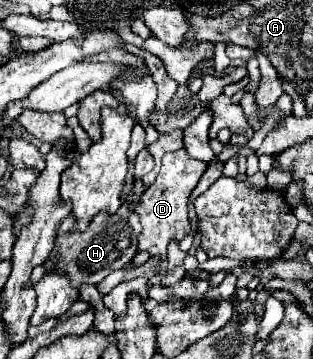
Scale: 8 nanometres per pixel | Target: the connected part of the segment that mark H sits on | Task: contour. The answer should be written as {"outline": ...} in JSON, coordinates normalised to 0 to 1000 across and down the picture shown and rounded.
{"outline":[[[428,499],[428,510],[390,538],[383,582],[364,599],[358,593],[319,593],[313,604],[300,604],[300,616],[288,616],[288,627],[275,632],[268,649],[230,643],[236,604],[211,604],[185,632],[173,705],[141,733],[141,744],[211,755],[224,788],[236,799],[256,799],[268,788],[300,788],[307,794],[339,766],[351,766],[358,755],[415,733],[415,721],[441,699],[441,666],[435,660],[447,649],[447,616],[441,616],[441,593],[428,593],[415,582],[409,549],[441,549],[441,538],[454,538],[454,526],[466,526],[454,499]]]}

